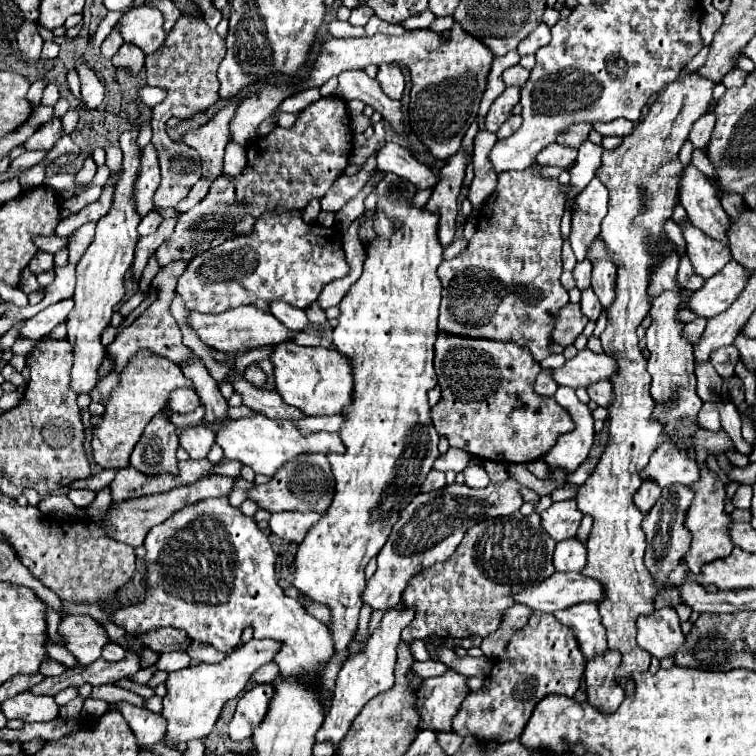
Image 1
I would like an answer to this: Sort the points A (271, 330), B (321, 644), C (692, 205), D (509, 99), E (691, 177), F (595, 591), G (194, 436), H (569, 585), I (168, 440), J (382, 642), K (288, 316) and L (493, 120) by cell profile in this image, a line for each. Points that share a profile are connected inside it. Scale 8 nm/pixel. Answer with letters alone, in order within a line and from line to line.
A
B
C E
D L
F H
G
I
J
K

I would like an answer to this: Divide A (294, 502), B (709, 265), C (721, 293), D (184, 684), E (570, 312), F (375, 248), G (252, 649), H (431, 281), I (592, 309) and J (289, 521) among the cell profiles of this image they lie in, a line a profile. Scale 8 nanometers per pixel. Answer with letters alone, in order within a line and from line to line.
A
B
C
D G
E
F H
I
J

